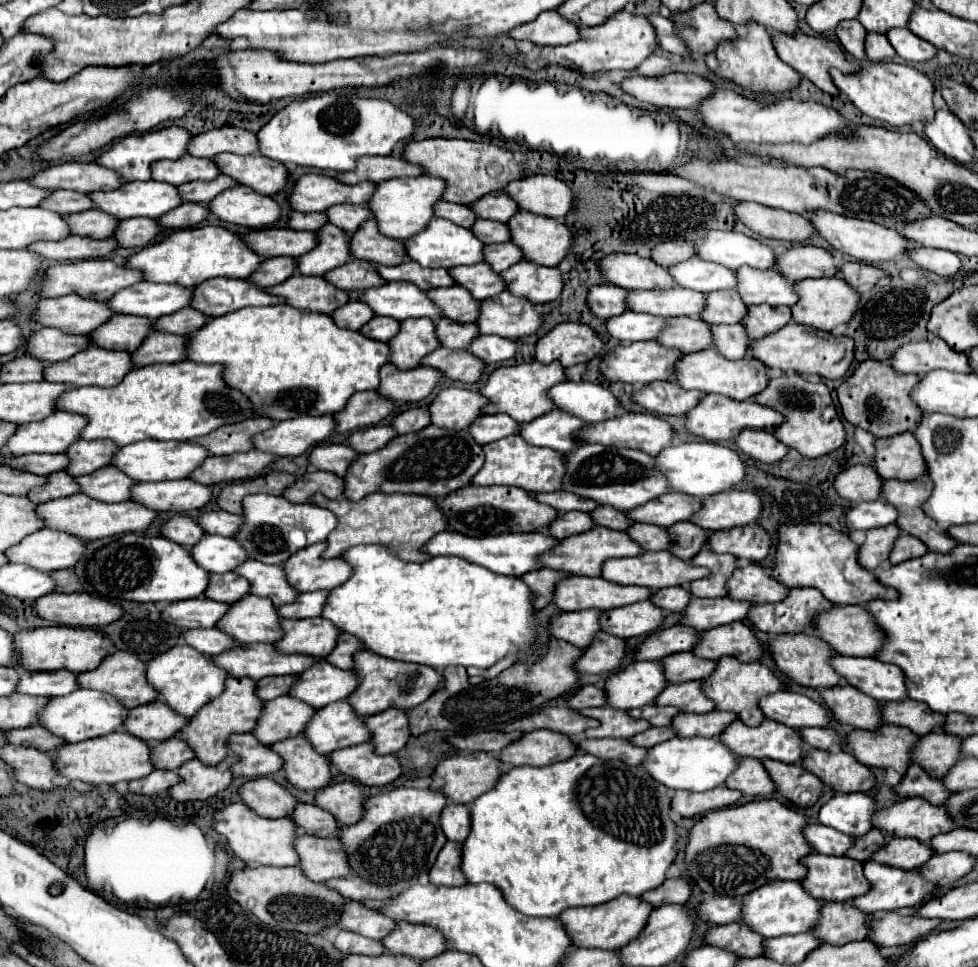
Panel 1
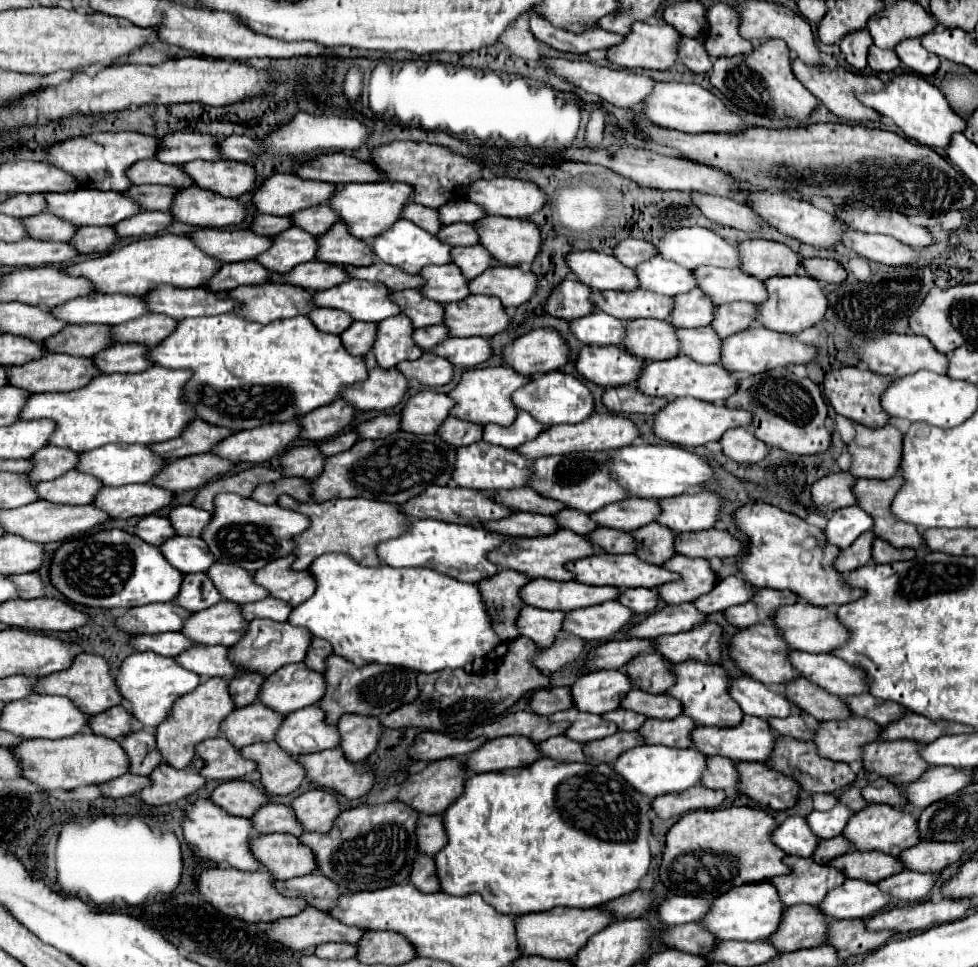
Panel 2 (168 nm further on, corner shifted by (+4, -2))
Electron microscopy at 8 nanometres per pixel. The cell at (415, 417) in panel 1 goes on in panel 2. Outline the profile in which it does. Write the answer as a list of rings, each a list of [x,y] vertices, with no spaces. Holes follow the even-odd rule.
[[[381,414],[373,420],[363,422],[357,432],[361,434],[361,438],[385,438],[389,434],[401,432],[401,414]]]

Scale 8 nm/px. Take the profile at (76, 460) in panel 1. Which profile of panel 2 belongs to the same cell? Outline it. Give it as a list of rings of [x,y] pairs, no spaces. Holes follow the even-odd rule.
[[[45,446],[33,456],[35,468],[29,472],[29,478],[33,482],[59,478],[61,474],[67,474],[69,470],[77,468],[77,458],[79,454],[73,450],[65,450],[59,446]]]

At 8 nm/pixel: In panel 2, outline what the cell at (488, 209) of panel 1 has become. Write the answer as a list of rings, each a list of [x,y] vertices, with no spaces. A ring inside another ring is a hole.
[[[455,200],[455,202],[447,202],[445,206],[441,206],[439,216],[441,216],[443,224],[455,224],[455,222],[475,224],[477,220],[481,220],[487,214],[485,214],[483,206],[477,206],[467,200]]]

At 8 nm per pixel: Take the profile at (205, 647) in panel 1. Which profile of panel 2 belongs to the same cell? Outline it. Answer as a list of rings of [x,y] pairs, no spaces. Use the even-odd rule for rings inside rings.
[[[173,632],[173,634],[151,634],[151,636],[135,636],[131,640],[131,644],[139,650],[139,652],[145,652],[145,650],[151,650],[151,652],[157,652],[161,656],[179,656],[181,652],[189,650],[191,646],[195,646],[193,640],[185,638],[185,634],[181,632]]]

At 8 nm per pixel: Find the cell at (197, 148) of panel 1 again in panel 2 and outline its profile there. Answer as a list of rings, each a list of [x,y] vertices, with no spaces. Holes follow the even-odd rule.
[[[175,132],[161,138],[161,146],[157,150],[157,160],[167,164],[185,164],[191,160],[219,160],[217,154],[217,136],[201,134],[201,132]]]

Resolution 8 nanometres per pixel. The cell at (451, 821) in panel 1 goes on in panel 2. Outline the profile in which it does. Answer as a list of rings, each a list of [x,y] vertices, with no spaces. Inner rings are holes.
[[[421,814],[417,822],[417,836],[419,836],[419,850],[425,854],[435,856],[441,848],[445,848],[447,834],[443,818],[437,814]]]

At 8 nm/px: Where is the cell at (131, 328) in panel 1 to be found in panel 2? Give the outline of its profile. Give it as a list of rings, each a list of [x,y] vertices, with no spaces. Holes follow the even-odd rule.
[[[97,324],[67,326],[53,338],[47,338],[43,344],[49,352],[65,352],[71,356],[93,358],[95,354],[113,344],[113,336],[111,326],[97,326]]]

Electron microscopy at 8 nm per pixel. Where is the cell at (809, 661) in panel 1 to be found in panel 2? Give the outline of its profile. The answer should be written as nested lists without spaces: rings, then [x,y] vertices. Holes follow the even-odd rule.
[[[757,624],[747,630],[741,630],[731,640],[731,658],[737,662],[737,666],[751,676],[753,680],[759,680],[763,684],[787,684],[793,678],[799,678],[797,670],[789,666],[789,644],[785,642],[783,634],[775,624]]]

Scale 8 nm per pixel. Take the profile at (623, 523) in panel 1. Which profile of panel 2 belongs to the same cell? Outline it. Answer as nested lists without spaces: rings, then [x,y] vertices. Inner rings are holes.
[[[567,508],[567,510],[561,510],[559,514],[555,514],[555,518],[557,518],[557,522],[559,522],[561,528],[573,530],[573,532],[583,534],[583,536],[587,536],[587,534],[591,534],[593,530],[599,528],[597,522],[593,522],[591,516],[585,514],[585,512],[581,512],[581,510],[569,510],[569,508]]]

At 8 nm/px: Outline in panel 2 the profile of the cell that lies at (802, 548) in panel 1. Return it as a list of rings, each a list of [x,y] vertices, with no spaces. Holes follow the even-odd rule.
[[[759,502],[739,508],[735,512],[735,522],[751,540],[749,554],[741,558],[739,570],[755,588],[793,590],[799,598],[815,606],[841,606],[865,594],[859,588],[849,588],[835,570],[835,560],[841,550],[825,538],[823,530],[807,524],[803,518]]]

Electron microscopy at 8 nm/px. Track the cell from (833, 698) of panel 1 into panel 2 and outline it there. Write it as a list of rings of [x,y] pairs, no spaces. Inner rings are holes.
[[[797,678],[785,686],[785,698],[793,702],[803,712],[811,714],[819,722],[825,720],[847,720],[853,716],[853,712],[847,708],[843,698],[837,698],[835,694],[829,694],[827,690],[821,690],[821,686],[813,686],[813,682],[805,678]]]

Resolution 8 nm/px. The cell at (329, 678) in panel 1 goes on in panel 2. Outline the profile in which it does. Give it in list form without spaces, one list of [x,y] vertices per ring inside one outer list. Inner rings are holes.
[[[303,662],[287,664],[273,672],[259,692],[259,700],[269,708],[279,710],[281,714],[291,714],[293,710],[313,706],[323,696],[325,696],[323,674],[309,670]]]

